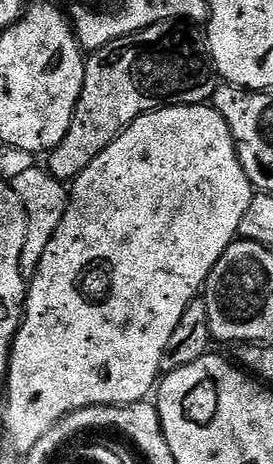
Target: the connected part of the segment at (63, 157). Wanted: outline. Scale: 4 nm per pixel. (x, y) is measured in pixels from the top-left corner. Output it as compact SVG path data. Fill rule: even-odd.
M167 20L109 42L85 60L81 98L69 134L52 148L45 168L62 182L74 181L137 118L174 104L201 104L215 95L217 73L202 27Z

